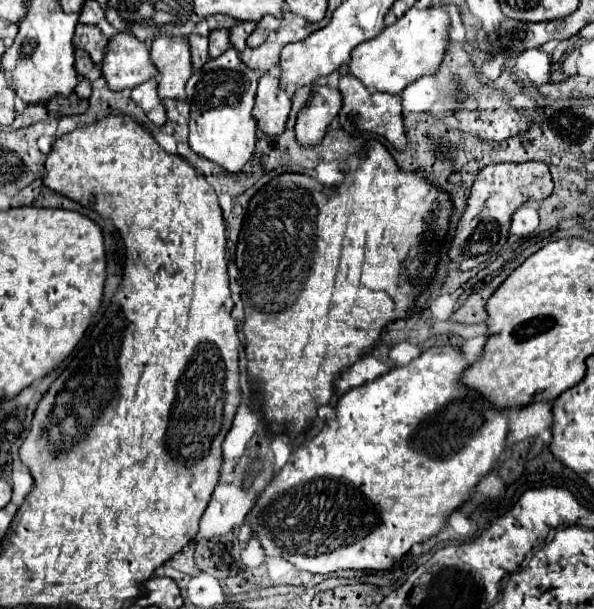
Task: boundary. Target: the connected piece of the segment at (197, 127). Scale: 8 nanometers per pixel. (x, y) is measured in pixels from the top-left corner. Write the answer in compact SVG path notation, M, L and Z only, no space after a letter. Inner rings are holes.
M234 47L194 71L186 83L190 103L190 147L194 153L228 171L240 171L256 143L256 119L252 115L258 75L246 67Z

